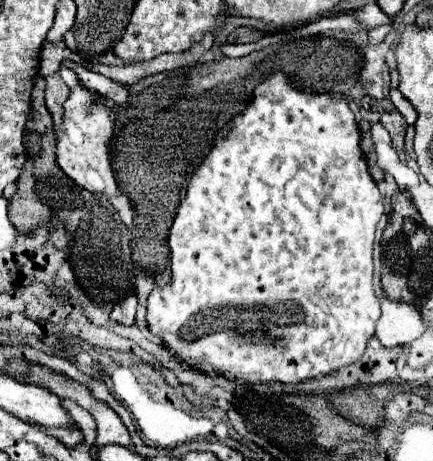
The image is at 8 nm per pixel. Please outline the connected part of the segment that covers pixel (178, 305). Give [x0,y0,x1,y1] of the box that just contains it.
[146,73,384,383]

